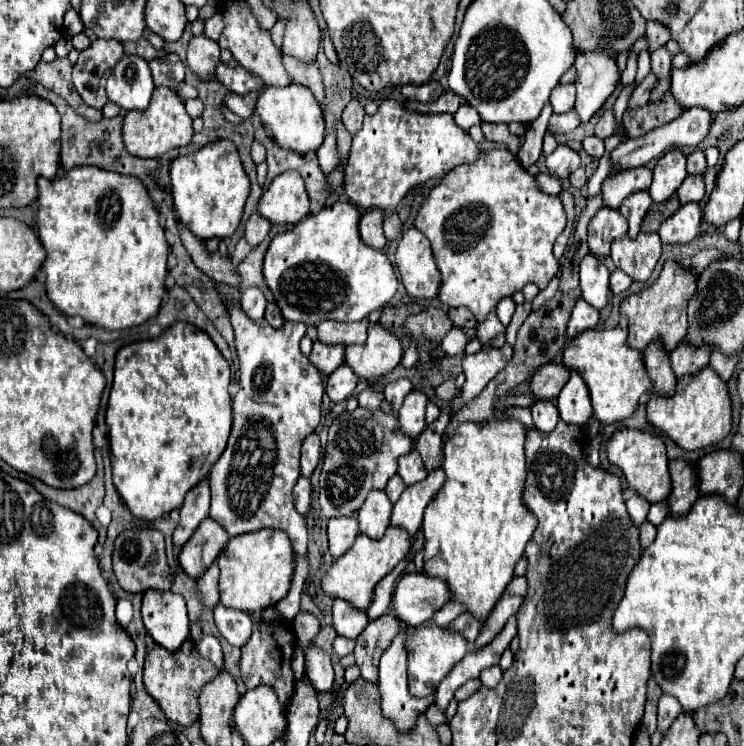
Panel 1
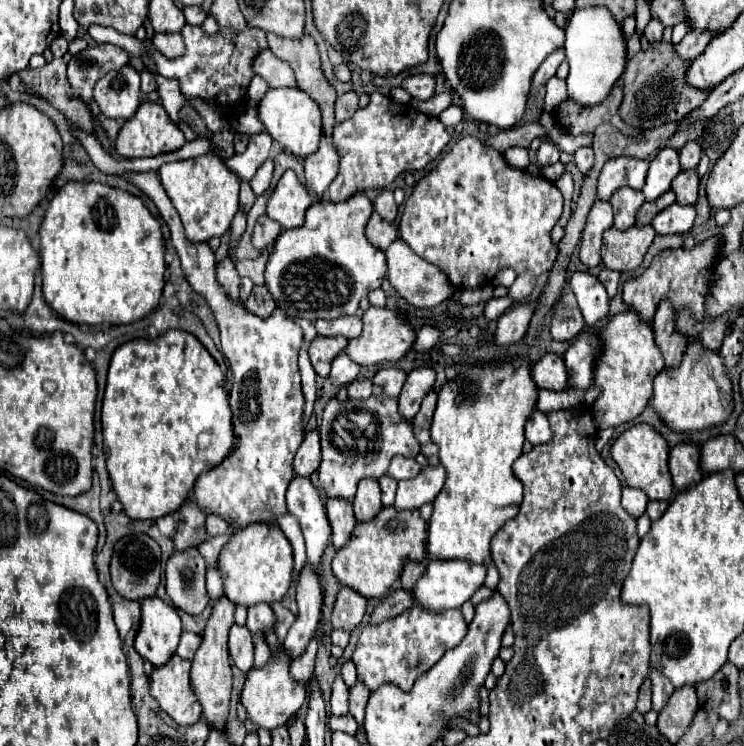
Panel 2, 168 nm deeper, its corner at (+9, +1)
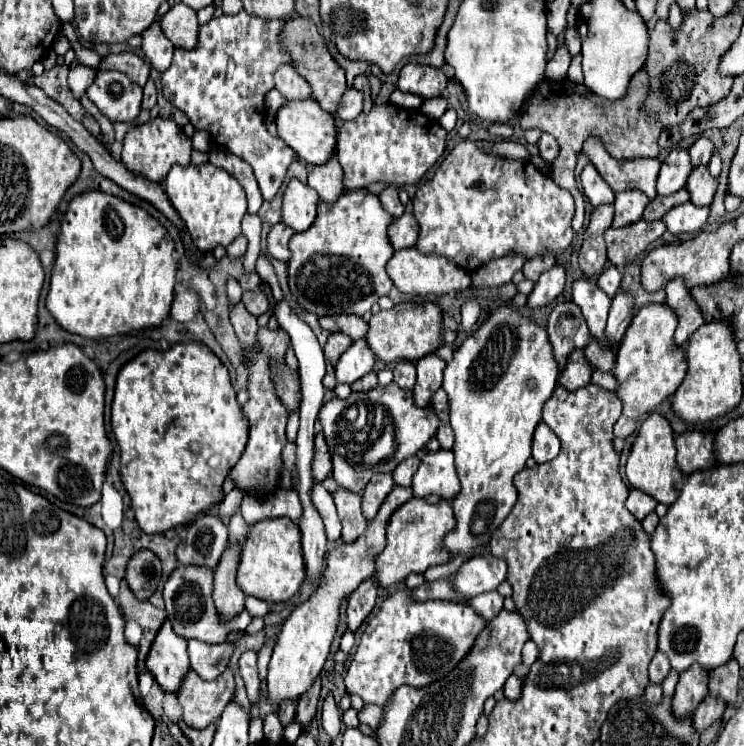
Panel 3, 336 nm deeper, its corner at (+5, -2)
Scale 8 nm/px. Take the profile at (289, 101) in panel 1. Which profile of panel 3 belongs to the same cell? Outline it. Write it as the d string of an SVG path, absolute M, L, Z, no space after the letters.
M304 99L304 101L286 101L280 111L276 113L276 127L278 127L278 137L294 149L298 159L310 163L310 165L320 165L326 163L328 157L334 153L336 145L336 125L334 117L326 113L318 101L314 99Z

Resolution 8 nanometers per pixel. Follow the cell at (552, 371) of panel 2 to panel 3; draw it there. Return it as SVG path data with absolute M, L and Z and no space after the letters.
M578 349L572 355L568 355L566 367L560 369L558 385L566 387L566 391L576 391L590 383L590 375L592 375L592 367L586 363L584 351Z

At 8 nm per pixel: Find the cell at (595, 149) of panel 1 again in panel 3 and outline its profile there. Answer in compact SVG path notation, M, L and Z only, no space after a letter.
M588 163L582 169L580 181L582 181L584 193L586 193L588 201L592 203L592 207L606 205L606 203L614 203L614 191L604 183L604 179L598 175L598 171L594 169L592 163Z

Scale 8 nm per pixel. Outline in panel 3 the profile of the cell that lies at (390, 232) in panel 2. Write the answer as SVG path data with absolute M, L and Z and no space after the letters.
M404 213L402 217L394 219L388 227L388 237L396 251L404 249L404 247L414 247L416 239L418 239L418 223L416 223L414 215Z

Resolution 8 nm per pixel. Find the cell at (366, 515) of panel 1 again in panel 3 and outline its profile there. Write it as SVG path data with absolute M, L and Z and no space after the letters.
M378 473L378 475L374 475L370 479L370 483L366 485L366 489L362 493L362 513L364 513L366 521L372 521L374 519L374 515L378 513L382 501L392 491L392 487L394 487L392 475Z

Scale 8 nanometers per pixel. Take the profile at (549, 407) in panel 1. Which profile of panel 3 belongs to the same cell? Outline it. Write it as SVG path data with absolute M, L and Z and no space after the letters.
M544 421L538 423L534 431L534 441L532 441L532 457L536 459L536 463L546 463L546 461L552 461L558 453L560 453L558 435L550 431L550 427L546 427Z

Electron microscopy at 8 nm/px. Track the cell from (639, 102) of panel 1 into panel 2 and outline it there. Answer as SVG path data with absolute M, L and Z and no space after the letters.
M688 32L682 42L676 46L678 56L682 56L684 60L694 60L698 54L704 52L704 48L708 46L708 42L712 40L712 32Z

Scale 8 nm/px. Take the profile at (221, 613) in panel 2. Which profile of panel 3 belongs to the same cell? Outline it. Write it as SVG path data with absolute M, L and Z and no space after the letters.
M240 545L226 549L214 571L214 607L220 619L234 619L244 611L244 593L236 585Z

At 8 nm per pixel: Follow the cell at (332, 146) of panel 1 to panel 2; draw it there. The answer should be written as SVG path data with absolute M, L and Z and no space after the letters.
M328 136L322 138L318 152L314 152L304 160L304 168L306 168L306 186L310 188L312 194L324 198L330 182L338 174L338 152L332 148Z

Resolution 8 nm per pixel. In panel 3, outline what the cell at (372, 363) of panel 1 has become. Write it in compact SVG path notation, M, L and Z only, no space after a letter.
M430 301L420 303L420 305L398 303L388 311L380 309L378 313L372 315L366 341L368 341L370 351L382 363L418 361L418 359L426 357L428 353L434 353L440 347L440 343L442 343L440 327L442 327L442 315L440 315L438 305L434 305Z

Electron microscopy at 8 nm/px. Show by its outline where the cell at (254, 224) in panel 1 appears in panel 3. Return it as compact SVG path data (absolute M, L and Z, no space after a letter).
M284 223L272 225L272 229L268 233L268 241L266 241L268 255L278 259L278 261L288 261L290 259L288 241L292 235L294 235L294 229L290 229L288 225L284 225Z

